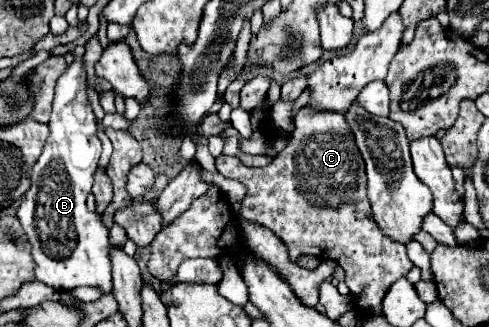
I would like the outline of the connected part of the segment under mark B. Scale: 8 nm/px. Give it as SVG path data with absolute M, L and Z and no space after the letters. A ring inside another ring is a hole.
M76 57L66 67L60 81L56 81L52 117L48 123L50 137L30 173L30 189L26 191L16 215L28 233L28 239L32 239L38 281L58 291L96 287L102 295L110 295L112 275L108 229L104 229L102 219L86 207L86 197L94 185L94 173L102 153L86 89L84 59Z

